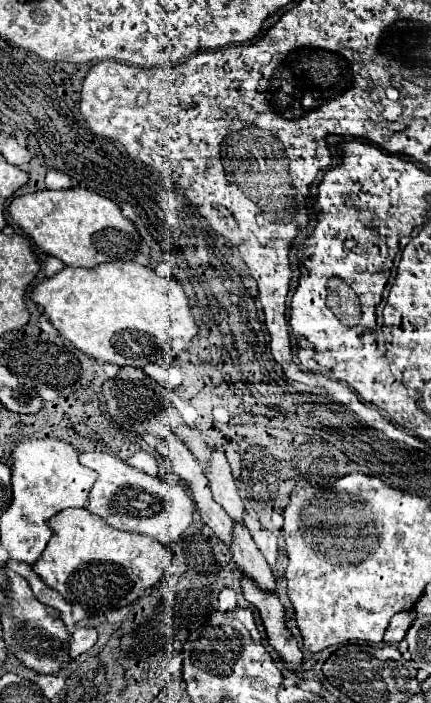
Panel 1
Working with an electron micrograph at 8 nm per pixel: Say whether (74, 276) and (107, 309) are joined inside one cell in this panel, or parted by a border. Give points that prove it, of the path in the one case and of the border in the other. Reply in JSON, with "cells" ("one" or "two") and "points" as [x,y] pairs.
{"cells":"one","points":[[91,287]]}

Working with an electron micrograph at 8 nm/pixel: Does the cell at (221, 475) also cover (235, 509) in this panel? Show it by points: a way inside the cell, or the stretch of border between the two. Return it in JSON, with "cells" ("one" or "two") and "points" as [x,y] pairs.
{"cells":"one","points":[[224,493]]}

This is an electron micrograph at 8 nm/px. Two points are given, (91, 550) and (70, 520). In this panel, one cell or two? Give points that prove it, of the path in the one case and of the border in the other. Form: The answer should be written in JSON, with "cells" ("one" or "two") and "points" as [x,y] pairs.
{"cells":"one","points":[[88,526]]}

